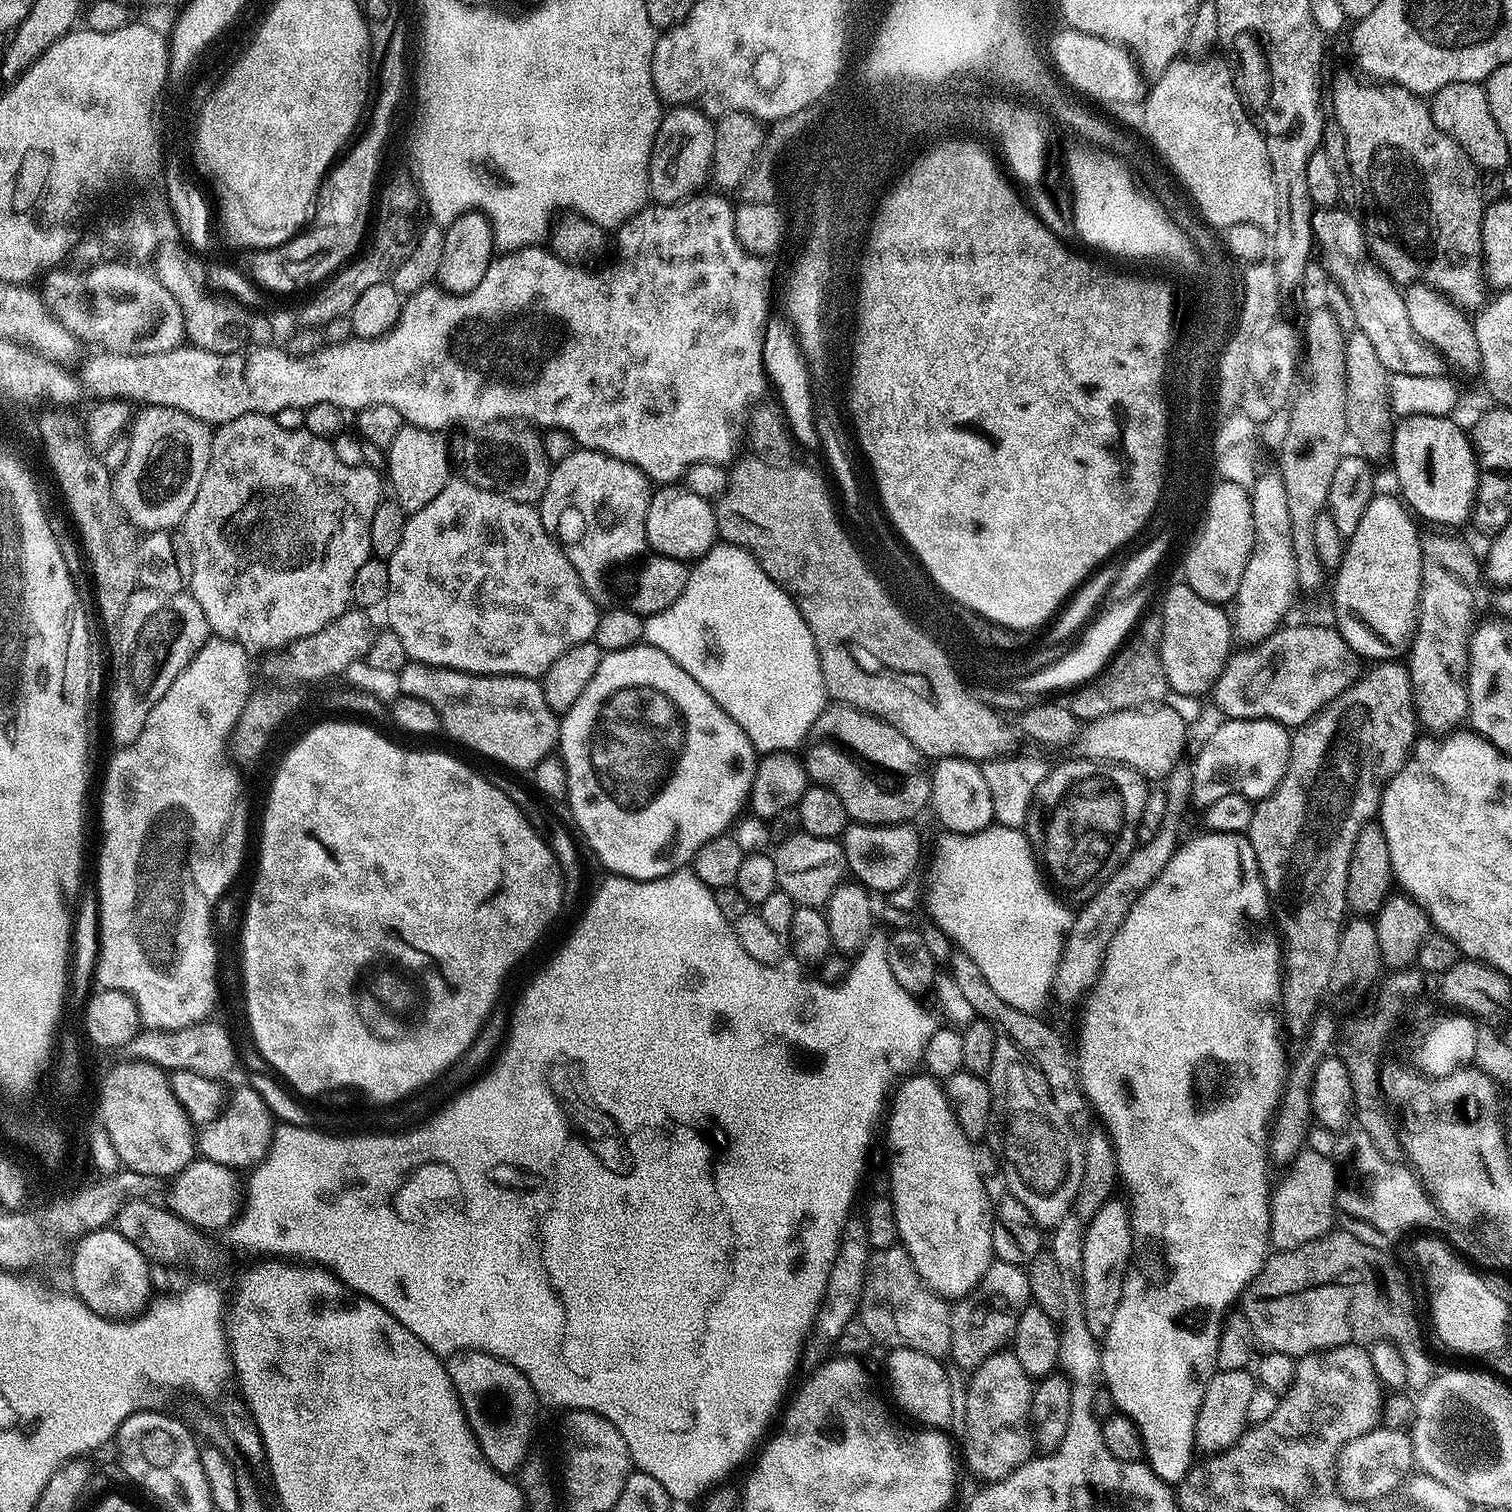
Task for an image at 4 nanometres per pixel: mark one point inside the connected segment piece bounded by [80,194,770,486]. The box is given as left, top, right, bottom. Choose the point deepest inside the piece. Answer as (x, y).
(652, 361)

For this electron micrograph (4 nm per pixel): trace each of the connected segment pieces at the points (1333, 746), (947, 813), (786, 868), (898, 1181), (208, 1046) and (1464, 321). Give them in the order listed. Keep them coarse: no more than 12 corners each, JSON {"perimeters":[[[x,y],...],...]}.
{"perimeters":[[[1380,662],[1291,733],[1247,837],[1303,1037],[1354,842],[1418,739]],[[975,760],[931,765],[930,812],[958,834],[993,827],[990,786]],[[803,830],[774,851],[779,891],[823,909],[845,883],[843,843]],[[941,1081],[890,1100],[899,1243],[955,1302],[993,1262],[994,1204]],[[222,1025],[142,1030],[127,1055],[220,1080],[236,1060]],[[1421,282],[1402,295],[1414,334],[1451,365],[1481,371],[1476,325]]]}

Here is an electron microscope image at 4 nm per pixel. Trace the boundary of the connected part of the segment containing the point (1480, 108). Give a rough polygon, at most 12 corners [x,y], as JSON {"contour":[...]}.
{"contour":[[1483,83],[1430,97],[1432,121],[1477,169],[1499,173],[1510,149]]}

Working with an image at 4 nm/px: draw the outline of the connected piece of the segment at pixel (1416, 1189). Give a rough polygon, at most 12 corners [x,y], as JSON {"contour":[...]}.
{"contour":[[1361,1130],[1337,1135],[1336,1206],[1384,1236],[1438,1209],[1407,1163]]}

